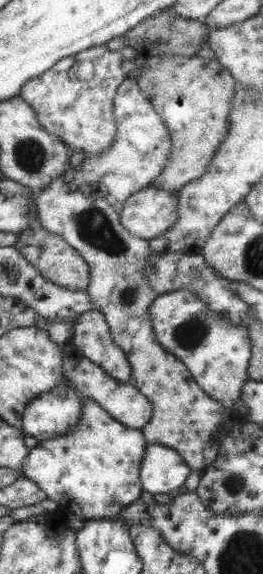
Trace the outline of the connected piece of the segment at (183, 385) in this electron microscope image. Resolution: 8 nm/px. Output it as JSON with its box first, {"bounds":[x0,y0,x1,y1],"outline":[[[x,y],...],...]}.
{"bounds":[36,79,235,472],"outline":[[[126,79],[116,91],[114,97],[114,120],[117,124],[116,136],[110,149],[102,155],[92,155],[84,158],[81,169],[69,169],[62,177],[45,186],[36,195],[36,209],[39,224],[48,232],[61,236],[71,247],[74,247],[89,266],[89,298],[93,306],[105,316],[113,342],[125,352],[126,360],[130,363],[133,384],[147,397],[152,406],[152,416],[149,423],[142,429],[148,444],[159,444],[174,449],[190,467],[190,471],[202,472],[211,465],[218,454],[218,447],[227,433],[233,427],[235,409],[227,408],[213,401],[201,386],[194,380],[185,364],[172,353],[161,347],[155,339],[151,327],[149,307],[157,300],[157,293],[143,279],[147,259],[154,255],[150,240],[132,236],[120,222],[121,210],[125,207],[126,199],[141,189],[146,188],[154,179],[161,175],[167,165],[172,139],[170,131],[158,111],[151,105],[138,83]]]}

